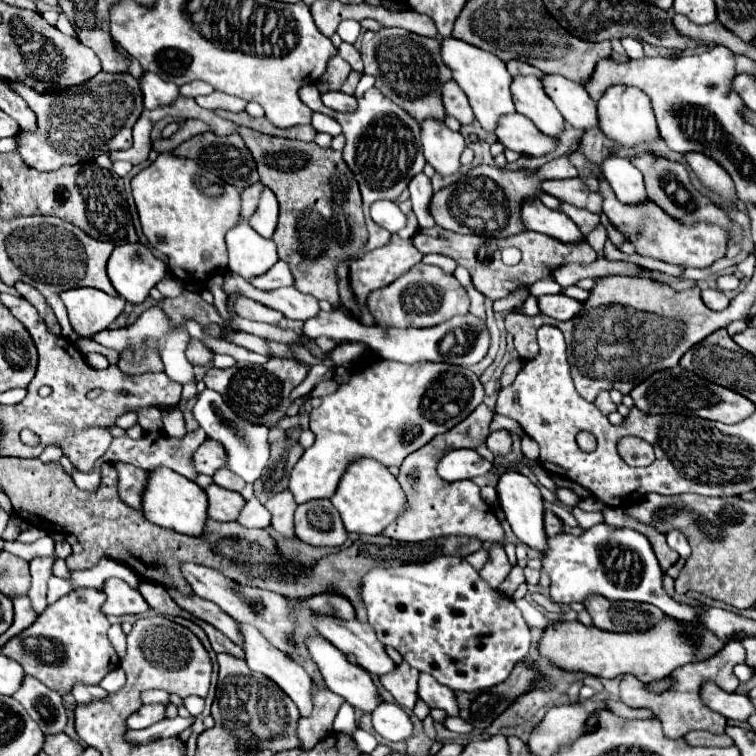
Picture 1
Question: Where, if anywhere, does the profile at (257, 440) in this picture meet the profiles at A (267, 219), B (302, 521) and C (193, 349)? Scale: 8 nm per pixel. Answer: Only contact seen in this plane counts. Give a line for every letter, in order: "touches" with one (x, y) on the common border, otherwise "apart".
A: apart
B: apart
C: apart

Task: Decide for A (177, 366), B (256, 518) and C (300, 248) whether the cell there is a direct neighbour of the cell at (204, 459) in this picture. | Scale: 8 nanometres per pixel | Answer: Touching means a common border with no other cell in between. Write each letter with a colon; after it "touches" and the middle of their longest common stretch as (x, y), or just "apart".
A: apart
B: apart
C: apart

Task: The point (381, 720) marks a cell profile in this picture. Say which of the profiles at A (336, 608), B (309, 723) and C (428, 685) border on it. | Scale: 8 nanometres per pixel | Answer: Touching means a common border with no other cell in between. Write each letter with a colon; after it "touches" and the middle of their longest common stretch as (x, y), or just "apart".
A: apart
B: apart
C: apart

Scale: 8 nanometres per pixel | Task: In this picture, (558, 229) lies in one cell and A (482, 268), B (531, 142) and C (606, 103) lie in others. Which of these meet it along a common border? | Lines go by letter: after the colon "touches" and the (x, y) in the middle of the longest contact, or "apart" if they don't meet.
A: touches (554, 236)
B: apart
C: apart

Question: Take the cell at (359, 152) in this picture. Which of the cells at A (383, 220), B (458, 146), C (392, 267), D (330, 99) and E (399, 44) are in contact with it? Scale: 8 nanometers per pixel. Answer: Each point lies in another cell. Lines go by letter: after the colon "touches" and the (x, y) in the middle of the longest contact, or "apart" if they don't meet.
A: touches (373, 219)
B: touches (420, 144)
C: touches (380, 246)
D: touches (338, 110)
E: touches (397, 104)

